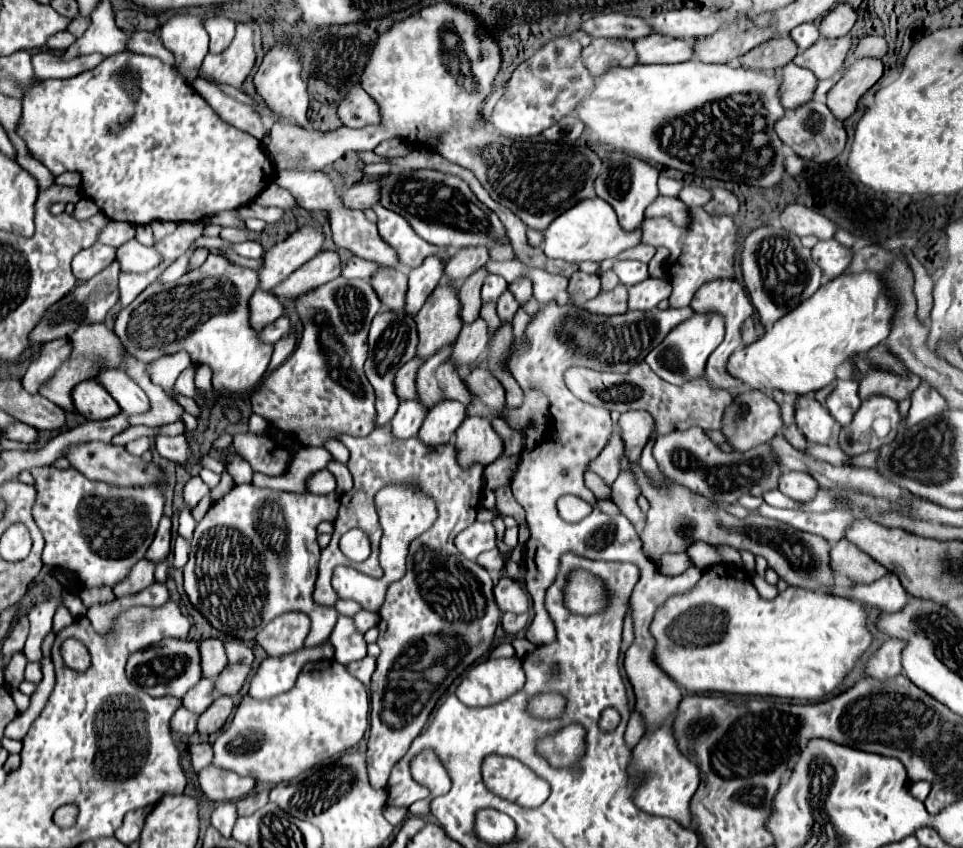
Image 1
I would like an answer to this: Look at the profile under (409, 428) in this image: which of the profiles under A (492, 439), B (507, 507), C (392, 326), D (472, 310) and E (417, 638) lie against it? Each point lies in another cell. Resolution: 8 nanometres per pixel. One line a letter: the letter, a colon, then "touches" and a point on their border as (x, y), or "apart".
A: apart
B: apart
C: touches (395, 412)
D: apart
E: touches (398, 437)

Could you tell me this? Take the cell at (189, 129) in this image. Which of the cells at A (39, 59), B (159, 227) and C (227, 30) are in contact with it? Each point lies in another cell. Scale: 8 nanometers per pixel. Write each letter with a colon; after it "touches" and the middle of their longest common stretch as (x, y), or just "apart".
A: touches (76, 75)
B: touches (162, 220)
C: apart

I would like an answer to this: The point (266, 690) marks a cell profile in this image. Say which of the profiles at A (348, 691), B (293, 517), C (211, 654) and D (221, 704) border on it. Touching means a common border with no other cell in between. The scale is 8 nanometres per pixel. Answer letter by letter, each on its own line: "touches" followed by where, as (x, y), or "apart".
A: touches (295, 680)
B: touches (320, 644)
C: apart
D: apart

